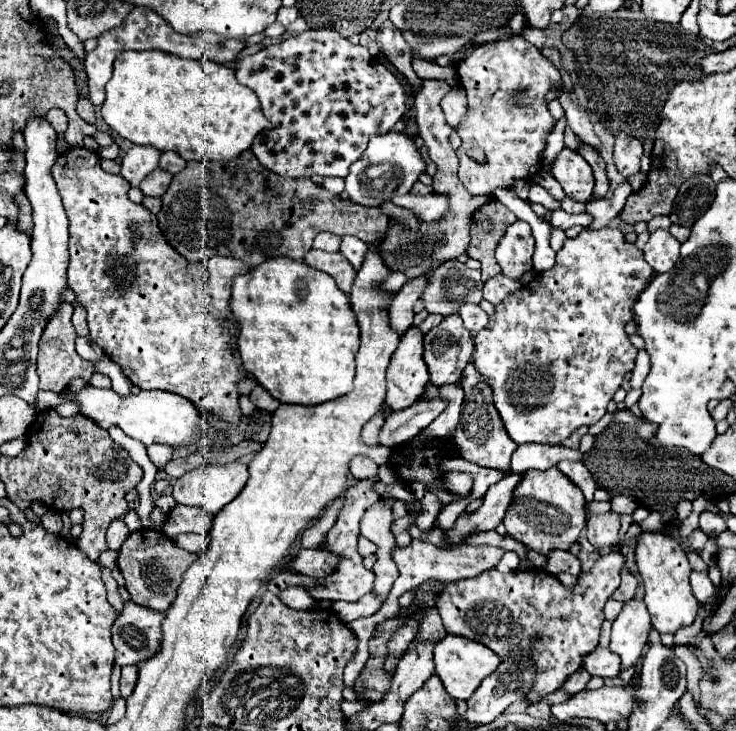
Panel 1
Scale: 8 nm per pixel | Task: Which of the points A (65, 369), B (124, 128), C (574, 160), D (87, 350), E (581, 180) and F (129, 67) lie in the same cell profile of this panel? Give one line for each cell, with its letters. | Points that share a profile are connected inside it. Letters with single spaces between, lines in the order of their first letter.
A
B F
C E
D

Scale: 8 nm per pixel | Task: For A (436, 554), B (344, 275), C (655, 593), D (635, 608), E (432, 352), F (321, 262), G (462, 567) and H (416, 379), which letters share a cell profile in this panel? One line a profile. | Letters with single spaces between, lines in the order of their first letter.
A G
B F
C
D
E
H

